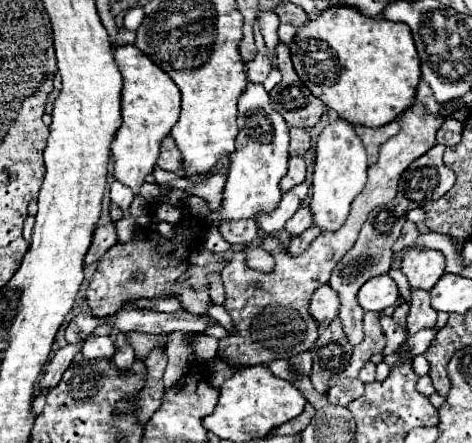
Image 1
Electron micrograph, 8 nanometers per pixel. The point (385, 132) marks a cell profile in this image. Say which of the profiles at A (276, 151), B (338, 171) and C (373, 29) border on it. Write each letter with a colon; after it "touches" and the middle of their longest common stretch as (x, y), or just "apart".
A: apart
B: touches (362, 143)
C: touches (375, 126)

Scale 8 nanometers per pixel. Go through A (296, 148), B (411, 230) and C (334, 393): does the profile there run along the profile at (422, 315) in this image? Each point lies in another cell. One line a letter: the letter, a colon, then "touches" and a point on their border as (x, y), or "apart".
A: apart
B: apart
C: apart

